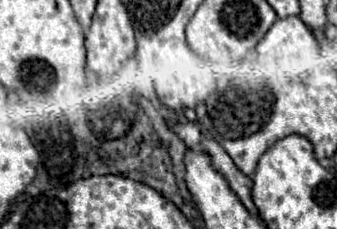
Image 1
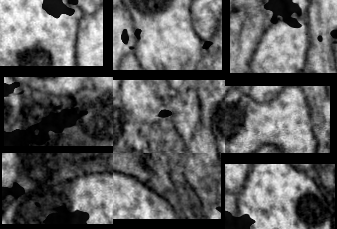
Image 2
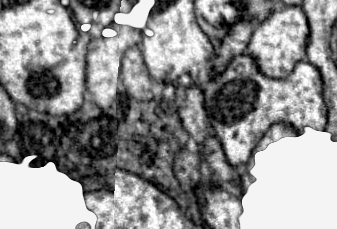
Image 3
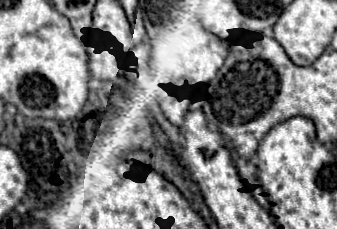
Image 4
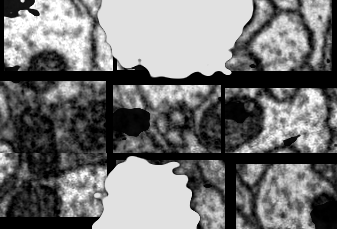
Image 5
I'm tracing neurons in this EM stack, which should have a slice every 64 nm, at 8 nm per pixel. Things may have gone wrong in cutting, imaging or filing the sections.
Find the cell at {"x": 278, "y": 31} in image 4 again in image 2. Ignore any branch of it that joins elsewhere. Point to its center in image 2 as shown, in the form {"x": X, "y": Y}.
{"x": 282, "y": 53}

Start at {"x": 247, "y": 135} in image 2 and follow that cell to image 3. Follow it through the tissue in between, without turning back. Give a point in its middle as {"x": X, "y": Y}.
{"x": 242, "y": 103}

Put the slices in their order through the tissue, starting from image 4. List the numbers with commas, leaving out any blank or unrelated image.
4, 1, 5, 3, 2

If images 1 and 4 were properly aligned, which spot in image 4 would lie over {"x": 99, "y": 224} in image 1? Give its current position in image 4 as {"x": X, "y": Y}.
{"x": 99, "y": 206}

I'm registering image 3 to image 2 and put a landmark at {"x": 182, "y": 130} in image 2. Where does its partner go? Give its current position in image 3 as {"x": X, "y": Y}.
{"x": 183, "y": 114}

